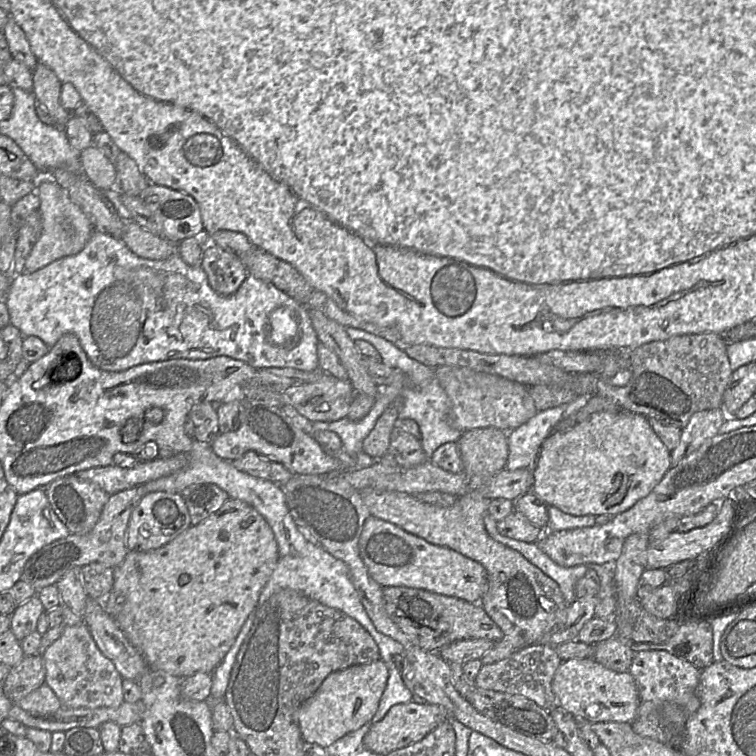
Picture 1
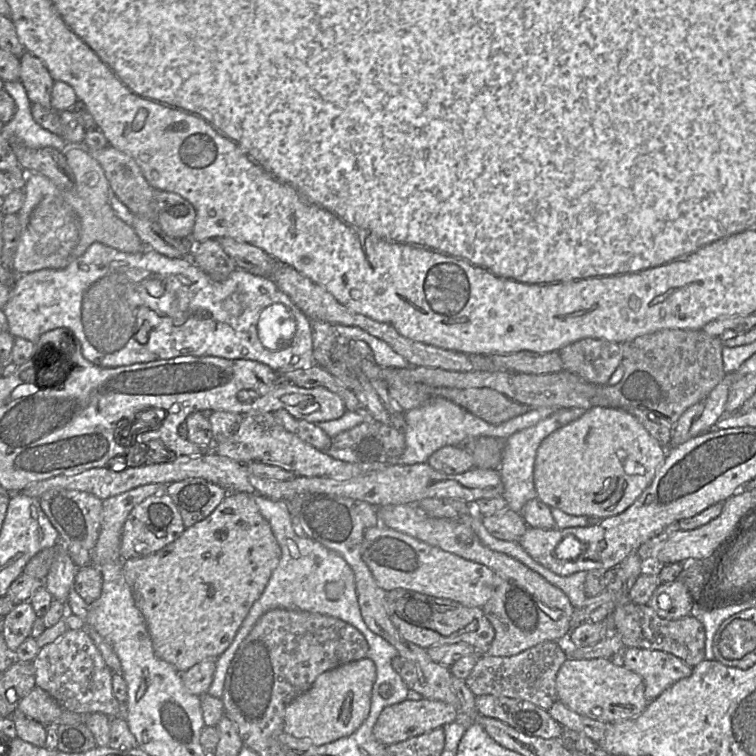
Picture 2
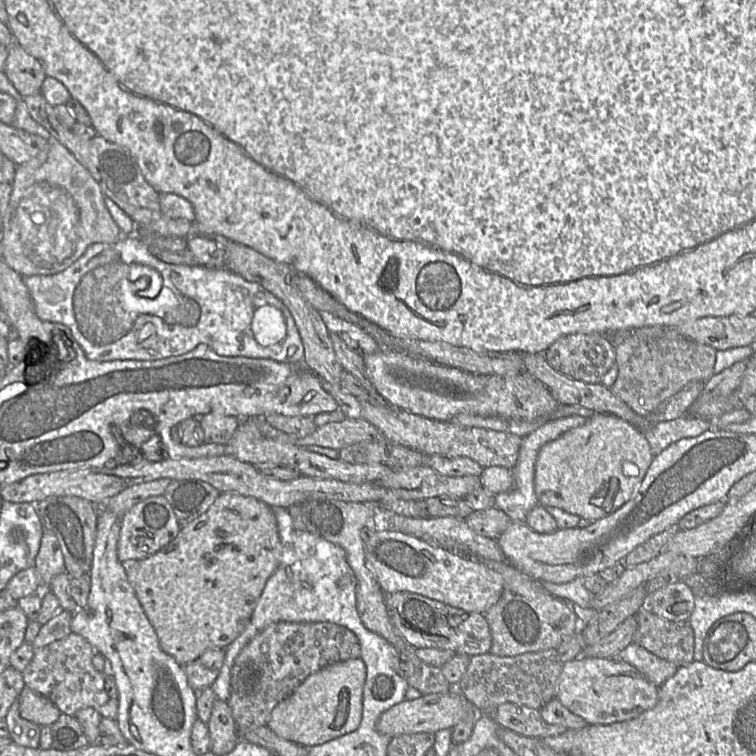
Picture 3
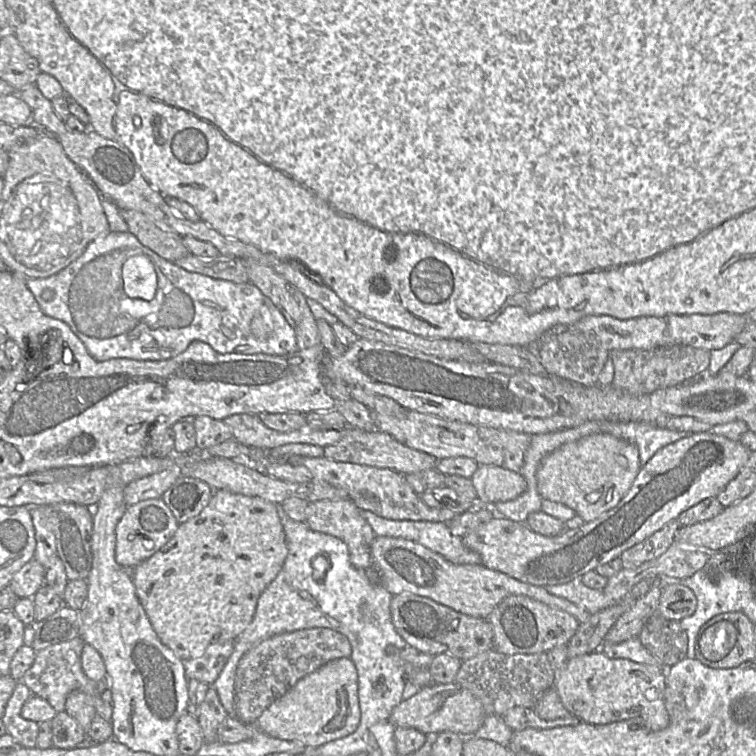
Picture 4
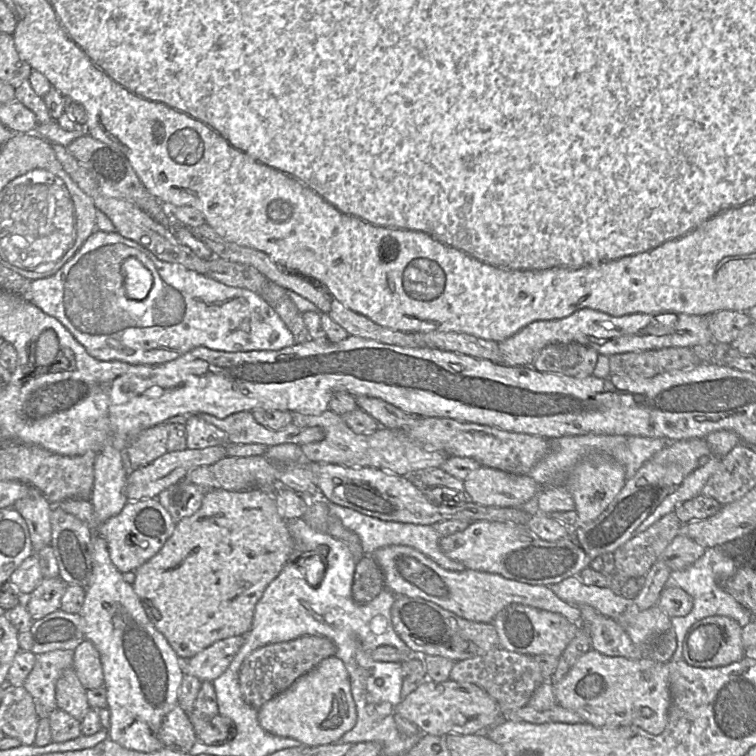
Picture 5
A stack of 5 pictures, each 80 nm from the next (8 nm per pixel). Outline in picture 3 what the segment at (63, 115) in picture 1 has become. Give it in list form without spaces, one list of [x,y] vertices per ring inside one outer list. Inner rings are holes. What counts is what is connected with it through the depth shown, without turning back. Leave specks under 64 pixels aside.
[[[16,42],[8,47],[4,73],[24,97],[40,93],[47,76],[41,61]]]

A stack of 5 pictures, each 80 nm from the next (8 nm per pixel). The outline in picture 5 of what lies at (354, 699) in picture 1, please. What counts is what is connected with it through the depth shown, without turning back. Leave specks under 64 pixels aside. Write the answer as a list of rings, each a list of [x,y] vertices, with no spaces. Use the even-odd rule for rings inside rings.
[[[335,656],[323,659],[258,710],[258,722],[265,731],[279,737],[293,738],[306,747],[338,742],[355,726],[356,719],[349,675],[344,663]]]

